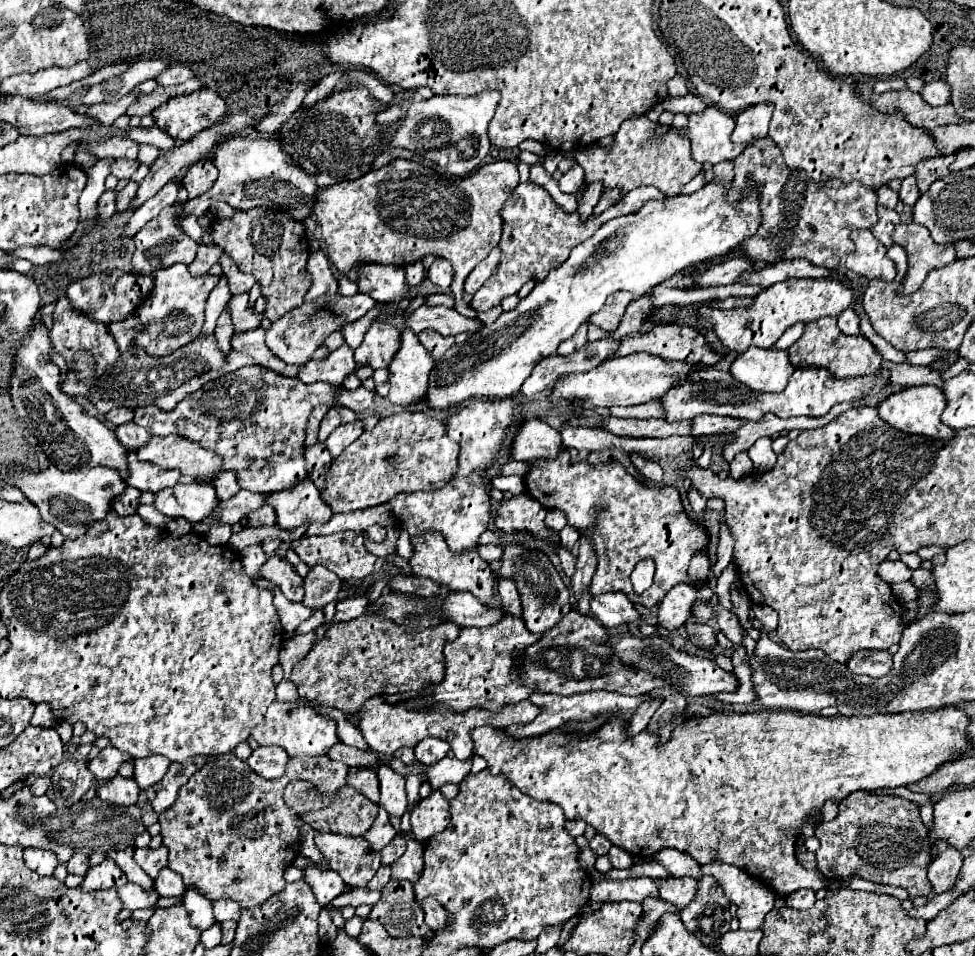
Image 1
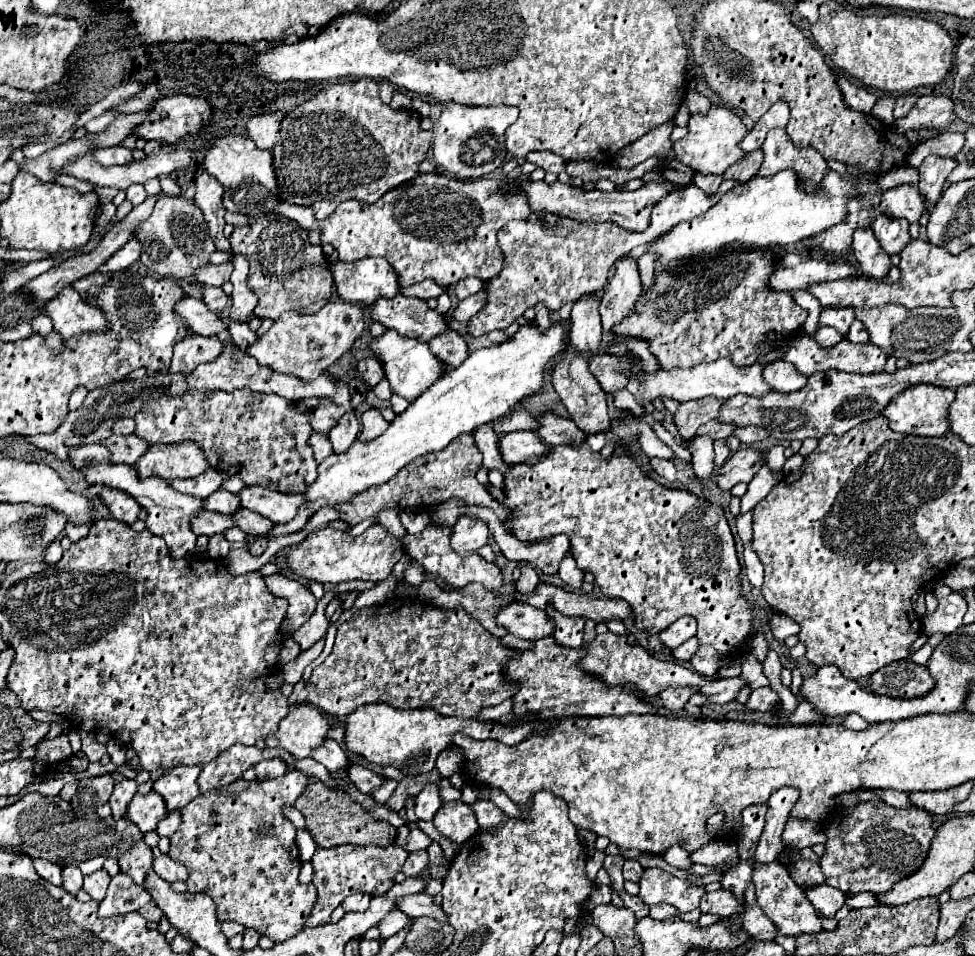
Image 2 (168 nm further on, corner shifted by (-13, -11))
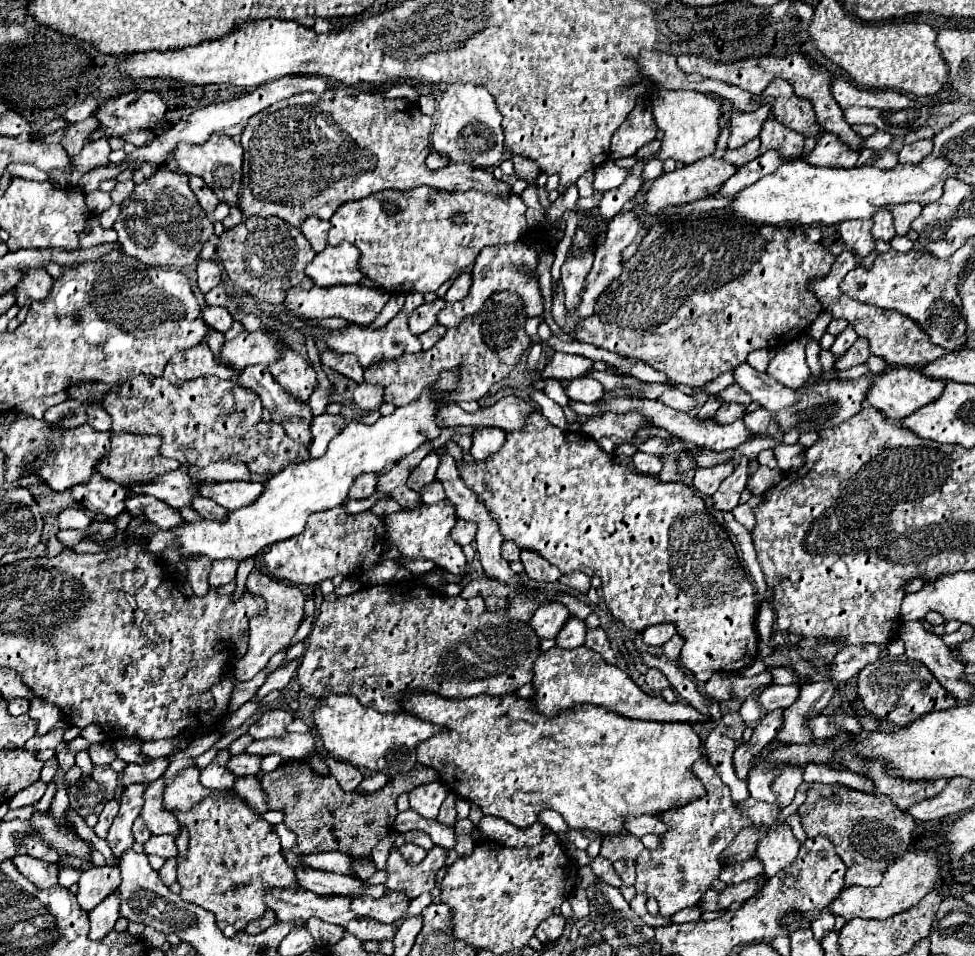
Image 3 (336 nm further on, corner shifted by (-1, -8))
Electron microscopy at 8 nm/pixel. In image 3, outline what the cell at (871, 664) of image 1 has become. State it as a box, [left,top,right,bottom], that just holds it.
[857,655,957,727]

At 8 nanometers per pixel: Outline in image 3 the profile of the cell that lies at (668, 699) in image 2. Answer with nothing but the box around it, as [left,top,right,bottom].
[645,669,671,693]

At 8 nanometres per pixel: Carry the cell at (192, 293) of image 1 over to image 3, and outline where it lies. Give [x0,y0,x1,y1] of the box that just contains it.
[163,343,231,385]

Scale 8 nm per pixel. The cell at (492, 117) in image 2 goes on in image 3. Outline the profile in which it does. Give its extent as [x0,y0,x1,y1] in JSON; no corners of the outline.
[431,85,503,167]

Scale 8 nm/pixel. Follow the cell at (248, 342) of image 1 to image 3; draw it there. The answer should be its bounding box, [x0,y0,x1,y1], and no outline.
[203,307,233,333]

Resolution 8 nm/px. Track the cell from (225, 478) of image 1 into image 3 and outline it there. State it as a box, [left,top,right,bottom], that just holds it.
[127,469,197,507]

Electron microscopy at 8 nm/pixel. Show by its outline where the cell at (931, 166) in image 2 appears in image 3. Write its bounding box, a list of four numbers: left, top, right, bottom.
[899,139,933,163]

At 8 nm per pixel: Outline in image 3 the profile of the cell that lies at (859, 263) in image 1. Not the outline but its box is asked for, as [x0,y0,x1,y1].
[839,219,875,257]

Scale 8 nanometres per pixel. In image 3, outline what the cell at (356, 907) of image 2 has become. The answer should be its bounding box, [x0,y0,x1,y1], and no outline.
[351,889,411,923]

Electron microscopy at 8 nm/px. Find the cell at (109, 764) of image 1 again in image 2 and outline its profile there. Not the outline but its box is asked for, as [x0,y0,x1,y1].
[109,778,137,820]

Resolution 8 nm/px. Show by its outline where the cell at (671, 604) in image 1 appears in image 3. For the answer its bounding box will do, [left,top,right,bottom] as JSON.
[641,623,677,645]

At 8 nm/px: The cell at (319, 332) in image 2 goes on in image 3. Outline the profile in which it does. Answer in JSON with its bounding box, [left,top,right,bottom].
[215,331,285,373]

